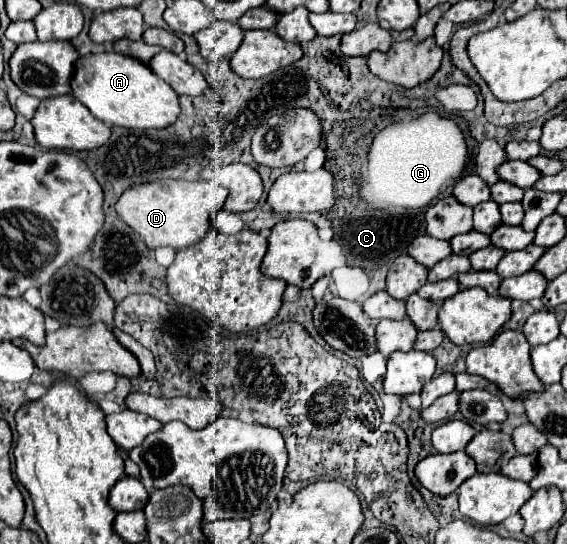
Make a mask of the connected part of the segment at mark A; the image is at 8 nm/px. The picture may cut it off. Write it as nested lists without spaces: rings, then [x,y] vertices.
[[[101,52],[81,56],[71,80],[73,96],[107,126],[123,128],[165,128],[181,114],[179,94],[157,76],[147,64],[119,52]]]

